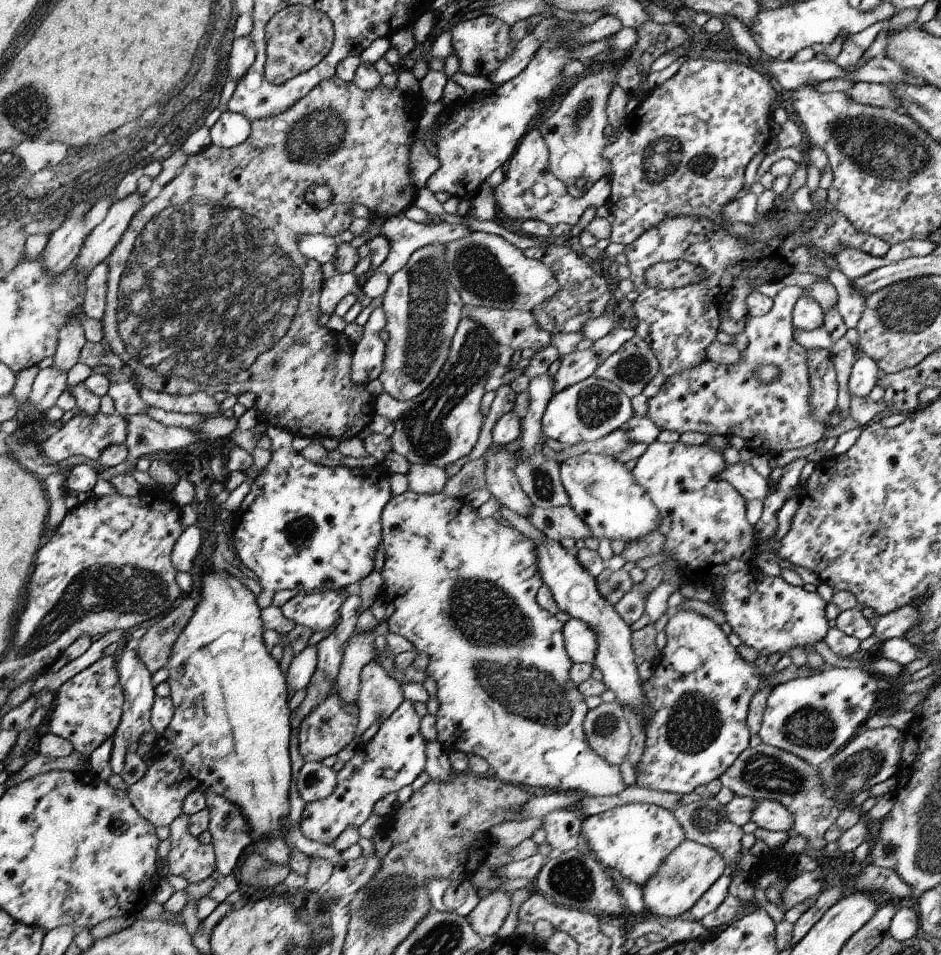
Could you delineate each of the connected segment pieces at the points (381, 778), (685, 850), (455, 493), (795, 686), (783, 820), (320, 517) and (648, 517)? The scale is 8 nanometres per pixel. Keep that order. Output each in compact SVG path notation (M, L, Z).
M414 701L404 702L380 724L373 738L360 743L350 760L337 772L336 786L326 797L306 803L300 830L310 840L332 845L348 827L364 824L377 800L397 793L425 770L426 742L421 733L421 718L414 711Z
M684 839L643 884L641 891L645 904L645 916L668 918L682 916L726 872L725 860L716 849Z
M483 456L467 462L461 470L449 478L440 493L452 498L464 498L472 491L486 487Z
M828 667L826 671L809 677L799 677L773 687L767 698L763 721L757 732L762 743L792 753L814 768L828 760L835 752L842 750L858 732L874 708L879 678L870 671L851 668Z
M770 799L757 800L757 807L752 813L751 820L760 828L766 830L783 830L788 832L795 823L794 815L778 801Z
M269 427L265 434L272 443L271 461L254 478L234 524L233 545L242 564L258 576L263 590L274 593L284 589L308 592L324 584L334 591L356 587L374 569L374 555L383 540L381 514L393 496L388 468L384 464L370 469L319 465L292 449L295 436L289 430Z
M584 453L567 458L559 467L569 505L591 528L597 542L606 537L629 543L657 530L659 512L656 505L615 456Z

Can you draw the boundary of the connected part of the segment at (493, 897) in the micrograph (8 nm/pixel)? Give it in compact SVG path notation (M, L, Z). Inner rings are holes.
M496 889L480 899L470 914L466 915L471 927L480 936L497 934L510 914L511 895L508 891Z

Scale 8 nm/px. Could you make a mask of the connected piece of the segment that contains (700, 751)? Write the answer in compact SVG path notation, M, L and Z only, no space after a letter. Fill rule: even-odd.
M678 611L670 616L665 627L667 643L661 650L658 660L653 666L652 676L641 684L642 690L647 698L647 709L645 710L645 732L646 740L644 750L638 764L635 766L636 786L660 790L660 792L672 792L672 794L690 794L696 786L704 786L727 771L732 766L736 757L749 747L751 732L748 730L747 714L752 697L762 687L763 676L760 668L747 663L740 657L736 649L730 645L727 635L715 624L713 620L696 612Z

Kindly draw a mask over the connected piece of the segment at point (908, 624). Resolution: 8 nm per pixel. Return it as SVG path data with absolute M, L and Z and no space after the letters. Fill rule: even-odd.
M906 605L894 612L876 617L876 626L873 627L873 634L883 643L886 639L903 637L904 633L912 627L921 623L918 607Z

